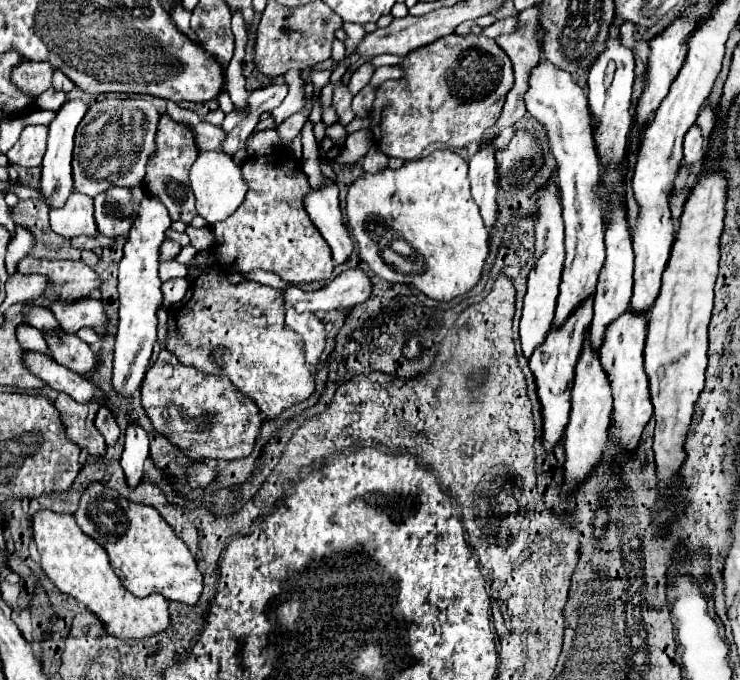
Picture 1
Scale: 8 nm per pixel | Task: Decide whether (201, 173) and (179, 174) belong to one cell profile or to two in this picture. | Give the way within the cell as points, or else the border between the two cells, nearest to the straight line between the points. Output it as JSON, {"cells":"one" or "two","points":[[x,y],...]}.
{"cells":"two","points":[[198,154],[197,160],[194,162],[194,165],[190,170],[190,188],[193,190],[194,196],[196,197],[196,208],[198,214]]}

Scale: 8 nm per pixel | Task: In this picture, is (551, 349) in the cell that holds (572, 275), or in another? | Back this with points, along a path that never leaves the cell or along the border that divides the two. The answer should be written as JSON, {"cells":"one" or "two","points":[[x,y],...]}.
{"cells":"two","points":[[553,325],[556,328],[563,325],[570,317],[570,314],[574,313],[574,310],[579,309],[585,301],[594,298]]}

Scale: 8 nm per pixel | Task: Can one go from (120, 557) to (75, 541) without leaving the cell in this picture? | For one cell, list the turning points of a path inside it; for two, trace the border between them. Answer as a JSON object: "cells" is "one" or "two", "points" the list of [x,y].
{"cells":"two","points":[[74,515],[82,532],[92,537],[105,549],[113,571],[133,595],[143,598],[152,594],[159,594],[166,597],[170,602]]}

